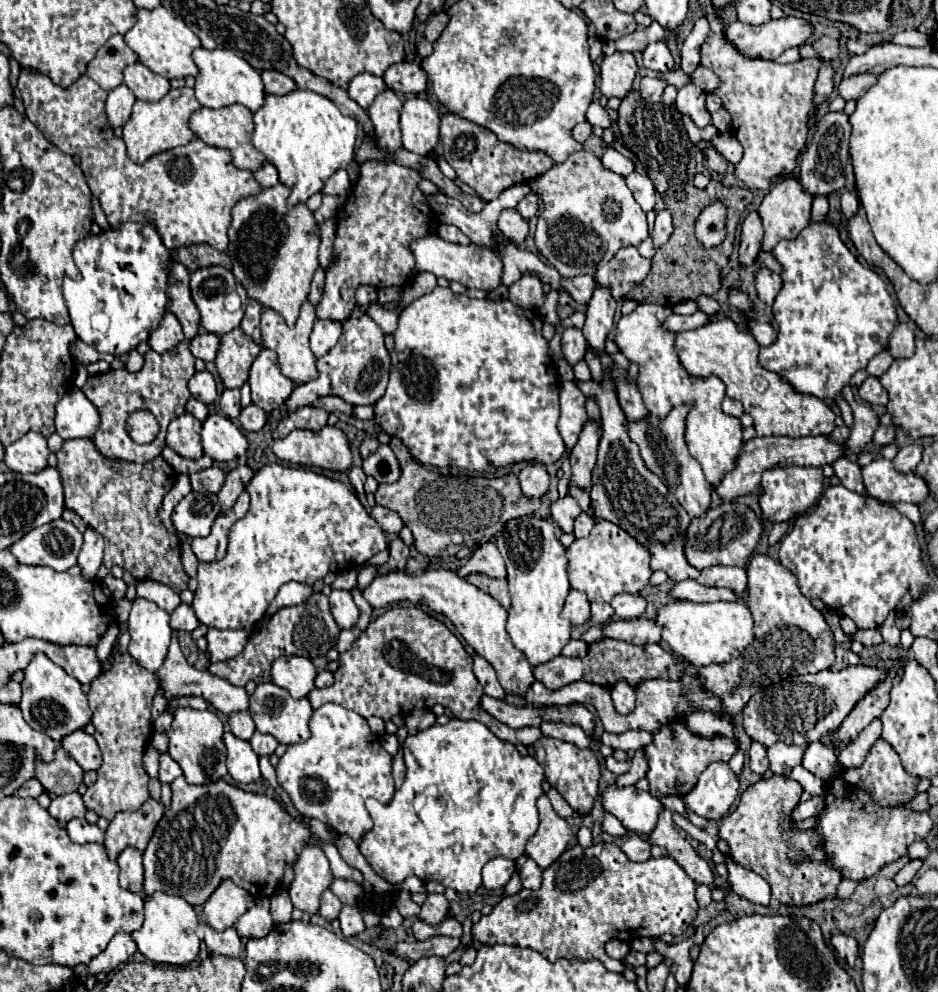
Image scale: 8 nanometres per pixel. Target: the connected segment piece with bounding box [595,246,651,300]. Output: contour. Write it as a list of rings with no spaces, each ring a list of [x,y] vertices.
[[[621,248],[607,264],[603,264],[595,280],[601,286],[609,286],[615,300],[621,300],[633,286],[641,284],[651,270],[651,260],[643,258],[637,248]]]

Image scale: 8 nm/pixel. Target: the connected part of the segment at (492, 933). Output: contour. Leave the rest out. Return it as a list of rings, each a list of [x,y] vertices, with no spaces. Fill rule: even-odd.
[[[579,844],[567,848],[559,860],[555,860],[547,870],[543,870],[543,884],[539,890],[521,890],[515,896],[505,896],[487,916],[481,916],[473,924],[473,940],[479,944],[513,944],[521,948],[533,948],[549,962],[559,958],[565,960],[601,960],[611,972],[623,972],[623,964],[613,960],[605,952],[607,940],[629,940],[641,936],[661,936],[665,932],[681,936],[697,916],[695,882],[685,874],[685,870],[671,858],[659,856],[645,862],[629,860],[615,844],[593,844],[583,848]]]

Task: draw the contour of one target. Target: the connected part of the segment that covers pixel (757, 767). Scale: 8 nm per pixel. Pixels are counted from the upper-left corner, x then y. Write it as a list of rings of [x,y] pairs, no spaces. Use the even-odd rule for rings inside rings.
[[[753,742],[751,748],[749,748],[749,768],[755,774],[763,774],[769,768],[769,760],[767,760],[765,746],[761,746],[759,742]]]

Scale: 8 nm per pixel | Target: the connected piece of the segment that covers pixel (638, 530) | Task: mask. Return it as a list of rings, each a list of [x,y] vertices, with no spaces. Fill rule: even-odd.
[[[605,374],[603,384],[597,384],[593,379],[575,383],[585,396],[595,396],[601,408],[603,434],[599,442],[599,458],[593,470],[591,488],[591,506],[595,518],[609,520],[627,530],[635,540],[639,540],[639,544],[643,544],[651,552],[651,568],[665,570],[673,582],[697,578],[699,572],[687,564],[683,554],[683,538],[691,518],[677,502],[677,498],[667,490],[667,486],[645,468],[637,444],[629,440],[625,432],[625,414],[619,408],[611,376]]]

